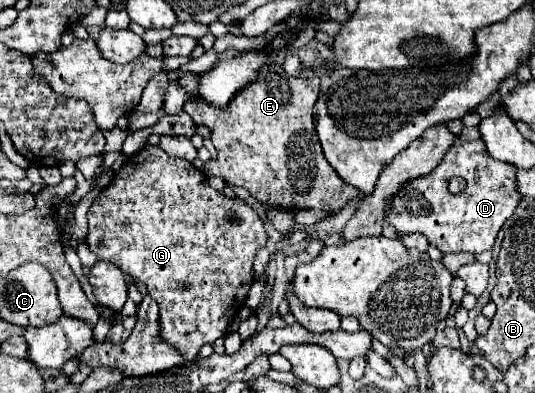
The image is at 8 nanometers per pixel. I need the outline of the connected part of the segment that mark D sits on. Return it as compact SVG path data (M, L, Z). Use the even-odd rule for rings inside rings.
M456 139L430 175L410 181L394 197L392 207L388 209L388 223L394 225L400 235L422 233L428 243L438 247L442 253L466 251L476 255L492 249L500 227L514 213L518 201L516 167L492 159L480 139ZM452 177L462 177L466 181L466 187L458 195L448 191L448 181Z

